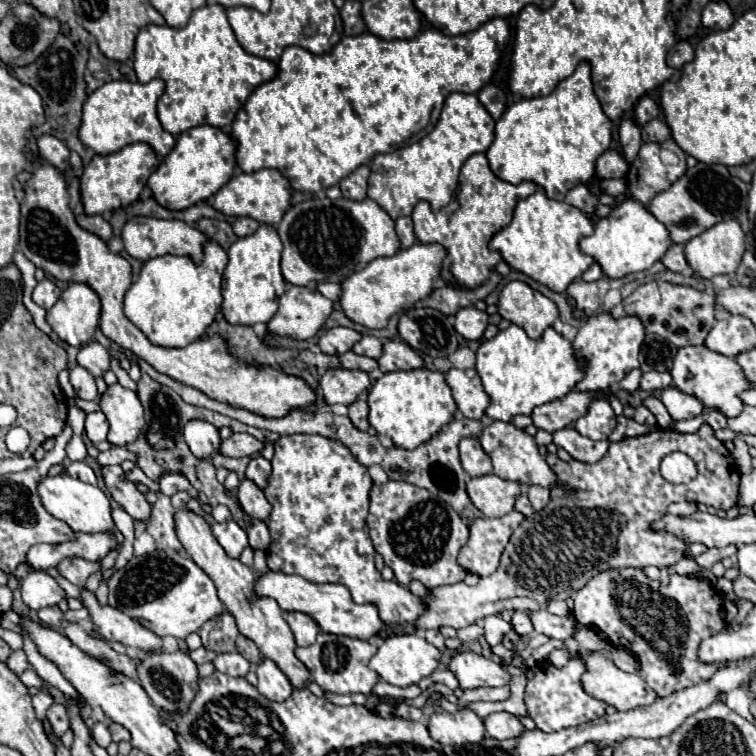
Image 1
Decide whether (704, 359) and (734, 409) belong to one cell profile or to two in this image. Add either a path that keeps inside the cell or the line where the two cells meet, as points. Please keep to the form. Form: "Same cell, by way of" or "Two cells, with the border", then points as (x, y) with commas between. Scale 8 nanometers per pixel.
Same cell, by way of (725, 383)

